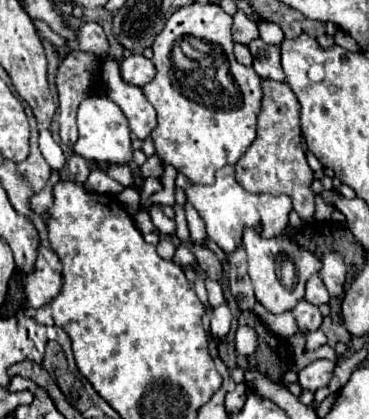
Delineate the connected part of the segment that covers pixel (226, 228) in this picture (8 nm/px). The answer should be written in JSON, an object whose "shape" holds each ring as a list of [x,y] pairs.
{"shape":[[[225,165],[223,169],[219,169],[213,185],[195,185],[183,173],[177,175],[175,185],[185,191],[187,201],[197,209],[197,213],[205,221],[209,239],[213,239],[225,253],[233,253],[239,247],[245,225],[257,225],[257,221],[261,221],[265,225],[265,237],[277,237],[287,229],[291,197],[289,195],[269,195],[269,193],[253,195],[253,193],[245,191],[235,179],[233,165]]]}

